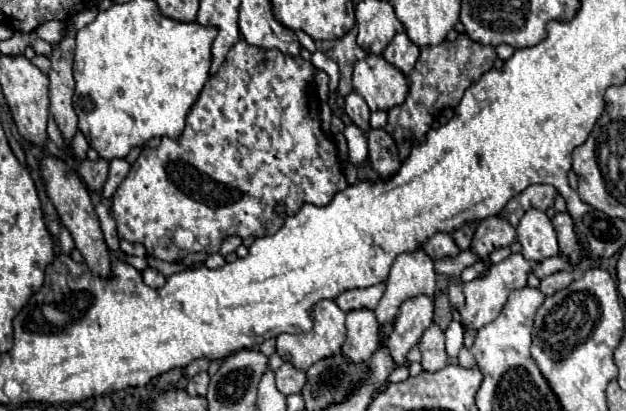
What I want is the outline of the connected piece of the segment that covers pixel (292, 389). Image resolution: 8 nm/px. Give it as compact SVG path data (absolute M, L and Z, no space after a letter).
M284 363L278 371L276 371L276 387L280 393L290 395L290 393L300 393L300 389L304 387L304 373L294 369L292 365Z

